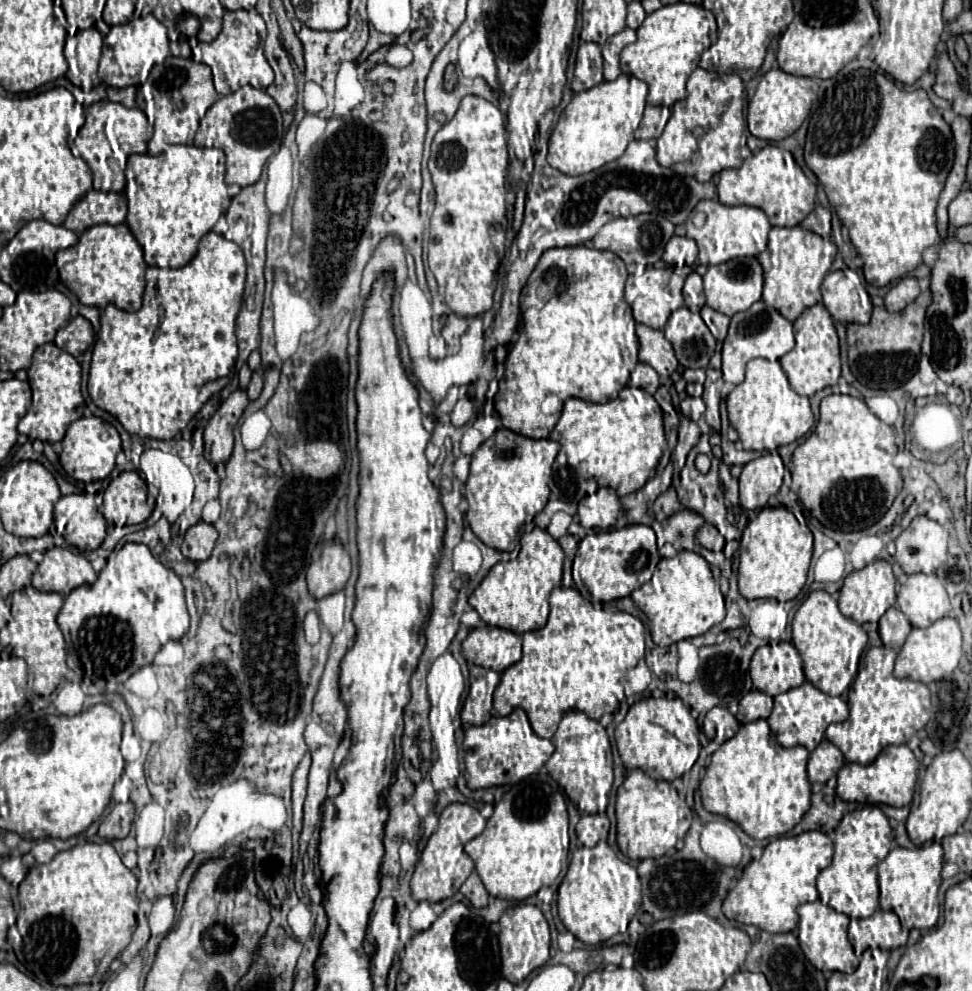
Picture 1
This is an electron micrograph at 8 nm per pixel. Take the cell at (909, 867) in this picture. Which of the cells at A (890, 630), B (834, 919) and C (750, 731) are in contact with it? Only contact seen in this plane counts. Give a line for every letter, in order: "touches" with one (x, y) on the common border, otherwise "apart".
A: apart
B: apart
C: apart

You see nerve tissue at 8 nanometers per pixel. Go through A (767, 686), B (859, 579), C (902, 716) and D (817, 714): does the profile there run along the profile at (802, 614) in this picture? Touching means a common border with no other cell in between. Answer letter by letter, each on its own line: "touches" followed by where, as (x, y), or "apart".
A: touches (801, 660)
B: touches (844, 614)
C: touches (857, 669)
D: touches (822, 690)

